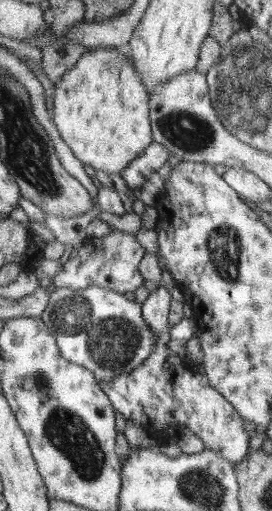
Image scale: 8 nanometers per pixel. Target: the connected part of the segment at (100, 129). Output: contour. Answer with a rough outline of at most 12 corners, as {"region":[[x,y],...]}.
{"region":[[121,48],[85,51],[52,119],[83,164],[120,174],[153,143]]}

